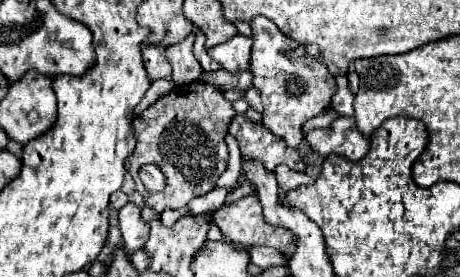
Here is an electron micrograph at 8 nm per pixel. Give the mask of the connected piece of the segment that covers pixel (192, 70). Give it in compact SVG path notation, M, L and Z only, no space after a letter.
M194 34L186 36L182 42L170 46L166 50L166 56L172 64L172 82L178 84L190 84L200 78L202 68L198 60L192 54L192 44L194 44Z

